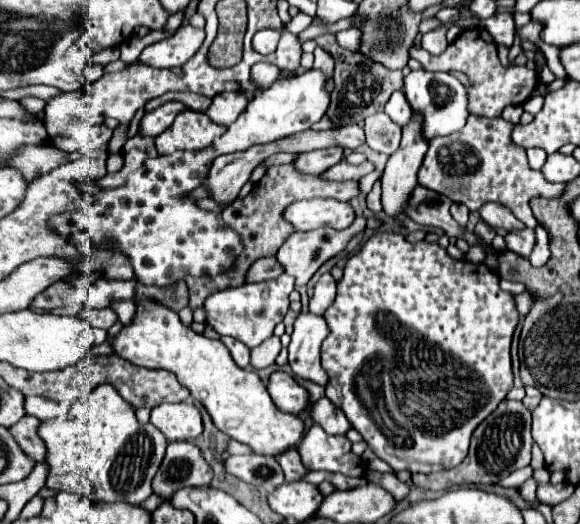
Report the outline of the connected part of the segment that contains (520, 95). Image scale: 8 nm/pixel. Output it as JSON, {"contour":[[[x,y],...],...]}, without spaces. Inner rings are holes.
{"contour":[[[473,28],[473,30],[461,32],[459,38],[455,42],[451,42],[447,46],[447,50],[439,56],[433,56],[427,50],[415,48],[415,46],[409,50],[409,54],[411,54],[411,58],[419,60],[425,70],[431,70],[431,72],[457,70],[457,72],[463,72],[471,80],[471,86],[467,86],[467,98],[469,98],[467,110],[469,110],[469,114],[475,114],[475,116],[493,118],[493,116],[499,116],[501,110],[509,104],[525,104],[539,84],[537,70],[509,68],[509,66],[501,64],[501,60],[497,56],[495,42],[485,28]]]}

